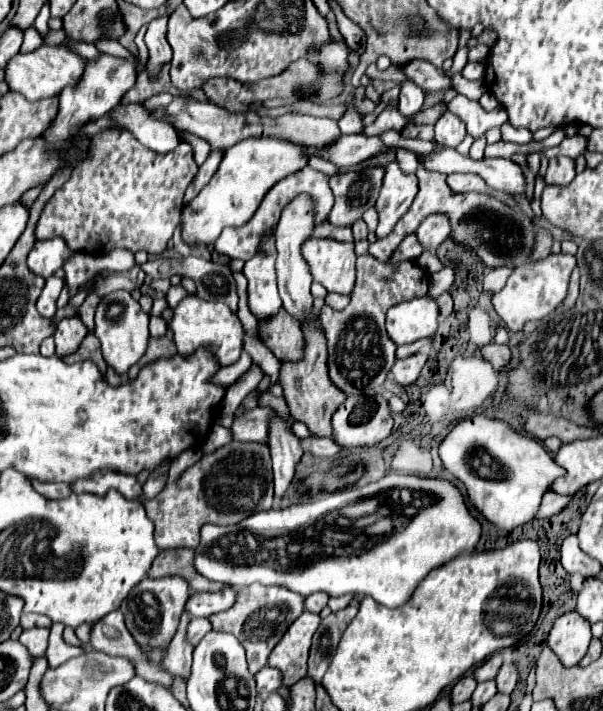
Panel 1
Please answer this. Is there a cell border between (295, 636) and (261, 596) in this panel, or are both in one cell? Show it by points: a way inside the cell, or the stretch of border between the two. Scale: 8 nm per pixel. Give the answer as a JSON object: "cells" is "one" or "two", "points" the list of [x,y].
{"cells":"two","points":[[267,666],[272,649],[282,640],[284,633],[290,628],[290,625],[305,610]]}

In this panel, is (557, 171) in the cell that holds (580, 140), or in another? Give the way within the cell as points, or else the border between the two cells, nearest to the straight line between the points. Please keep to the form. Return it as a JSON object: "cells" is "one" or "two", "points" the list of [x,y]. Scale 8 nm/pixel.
{"cells":"two","points":[[548,160],[561,157],[572,158],[574,160]]}

